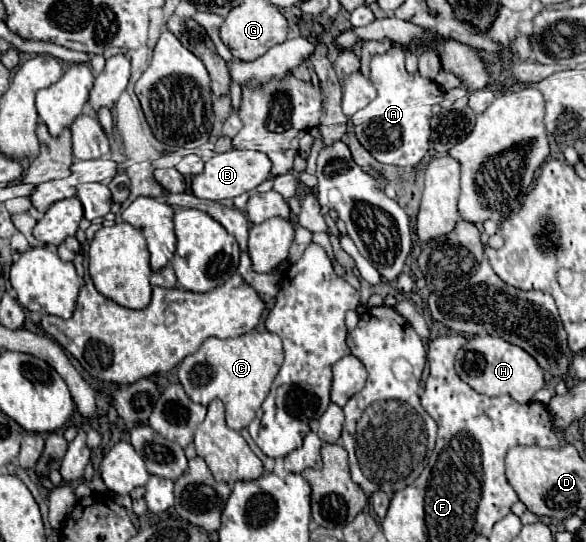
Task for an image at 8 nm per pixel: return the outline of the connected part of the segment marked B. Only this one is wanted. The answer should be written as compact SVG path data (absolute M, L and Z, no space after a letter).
M228 150L222 154L212 156L206 162L206 168L202 174L194 176L190 182L190 190L196 198L202 200L226 200L226 198L236 198L244 192L254 190L258 184L262 184L270 176L270 160L262 152L252 152L252 150Z

